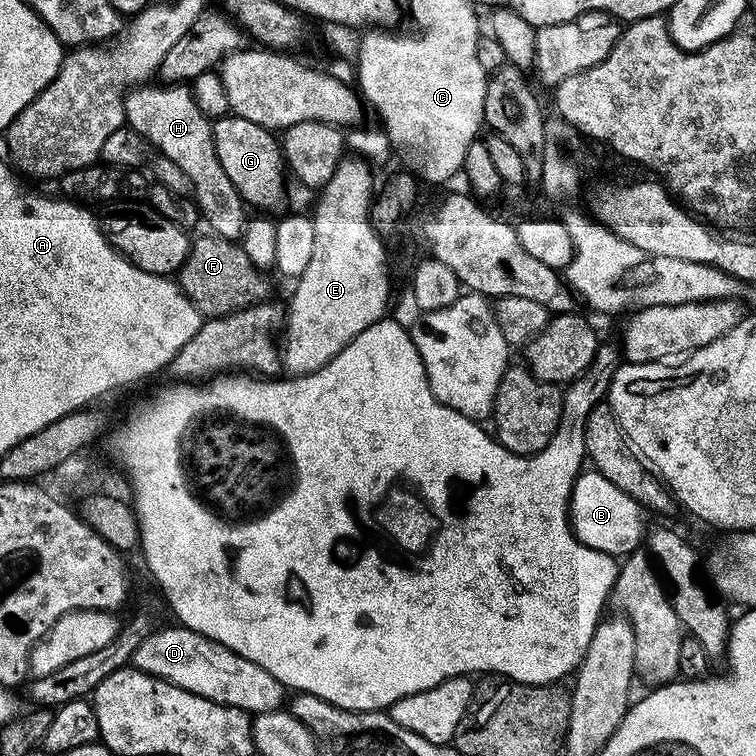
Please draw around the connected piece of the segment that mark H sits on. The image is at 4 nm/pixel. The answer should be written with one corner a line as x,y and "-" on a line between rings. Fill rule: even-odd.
136,86
124,97
124,118
127,127
137,131
148,140
159,155
178,164
183,173
190,176
191,195
200,210
203,223
209,224
217,236
239,241
244,235
246,205
235,189
234,183
226,176
221,162
215,154
212,141
212,125
209,117
204,117
202,109
196,105
188,86

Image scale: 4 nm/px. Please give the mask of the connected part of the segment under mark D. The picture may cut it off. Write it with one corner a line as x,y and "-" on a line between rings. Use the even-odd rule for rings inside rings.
181,624
173,625
152,631
133,652
131,665
140,672
170,681
220,705
242,709
252,716
275,712
283,705
282,696
286,694
286,689
268,671
242,658
229,647
222,646
217,640
206,638

